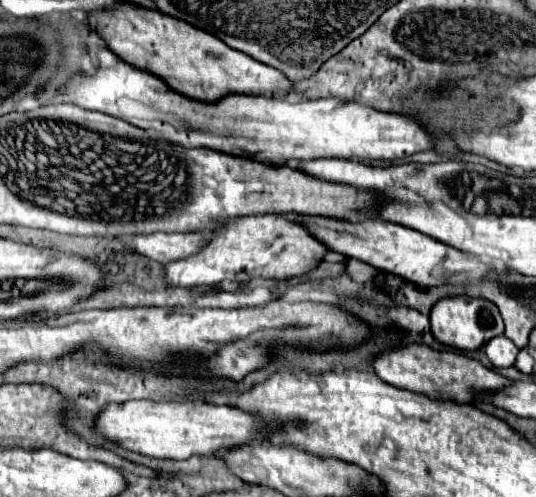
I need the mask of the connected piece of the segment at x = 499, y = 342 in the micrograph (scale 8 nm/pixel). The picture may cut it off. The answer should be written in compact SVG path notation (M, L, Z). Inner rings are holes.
M497 336L485 344L485 354L495 368L509 368L515 364L519 348L507 336Z

